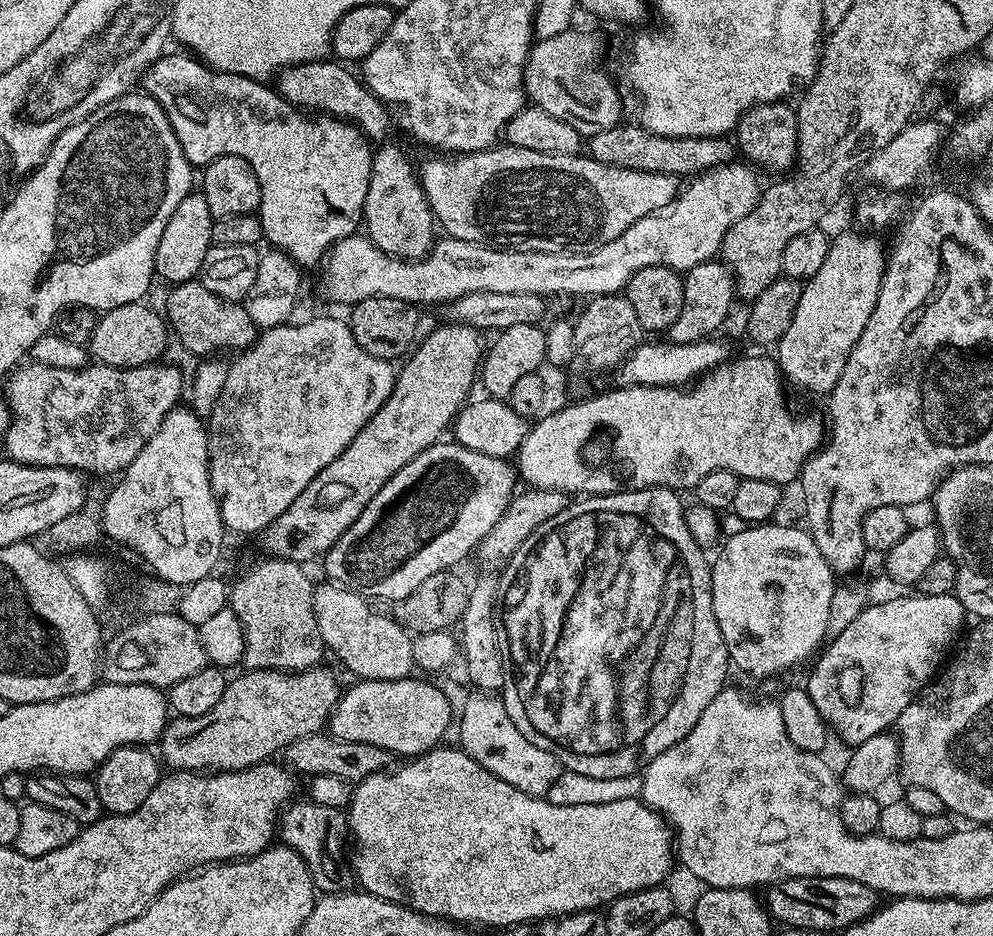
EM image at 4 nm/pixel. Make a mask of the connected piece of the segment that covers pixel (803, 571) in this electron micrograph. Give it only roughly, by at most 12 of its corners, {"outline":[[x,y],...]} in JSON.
{"outline":[[803,527],[723,541],[728,659],[776,676],[815,657],[837,577]]}

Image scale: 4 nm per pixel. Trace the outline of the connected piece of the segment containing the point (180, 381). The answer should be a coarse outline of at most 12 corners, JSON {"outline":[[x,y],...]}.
{"outline":[[165,362],[3,381],[3,455],[123,473],[181,403]]}

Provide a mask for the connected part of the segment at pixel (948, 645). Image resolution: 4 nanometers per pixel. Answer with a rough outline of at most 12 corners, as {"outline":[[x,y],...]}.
{"outline":[[956,595],[869,603],[806,683],[835,739],[888,732],[965,631]]}

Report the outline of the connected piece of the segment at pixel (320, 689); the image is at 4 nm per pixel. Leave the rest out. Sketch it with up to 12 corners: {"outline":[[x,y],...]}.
{"outline":[[324,666],[233,675],[198,718],[169,719],[169,769],[271,761],[342,695]]}

